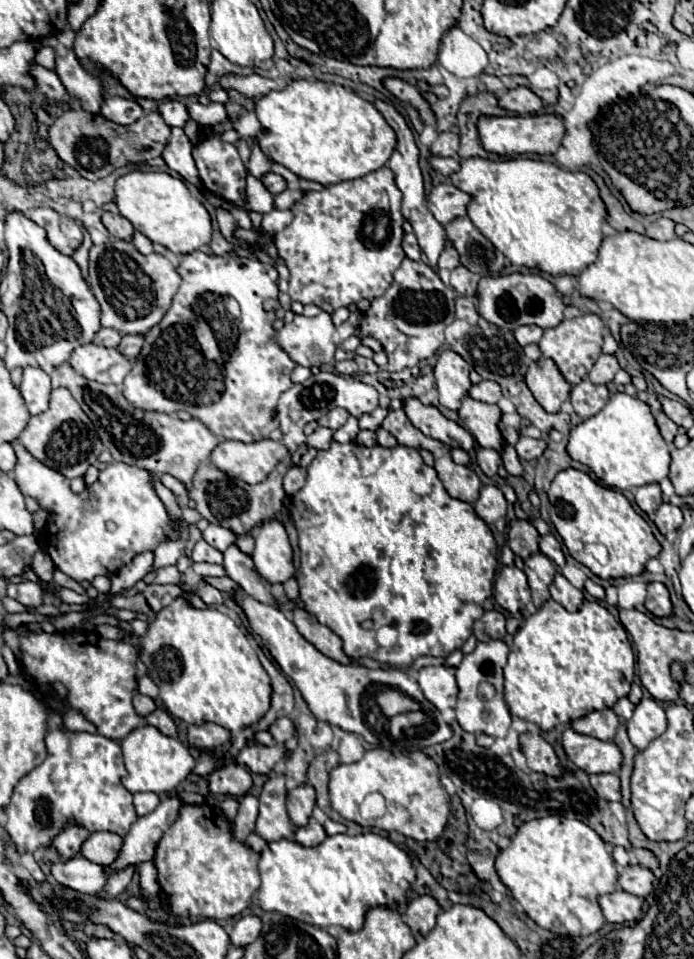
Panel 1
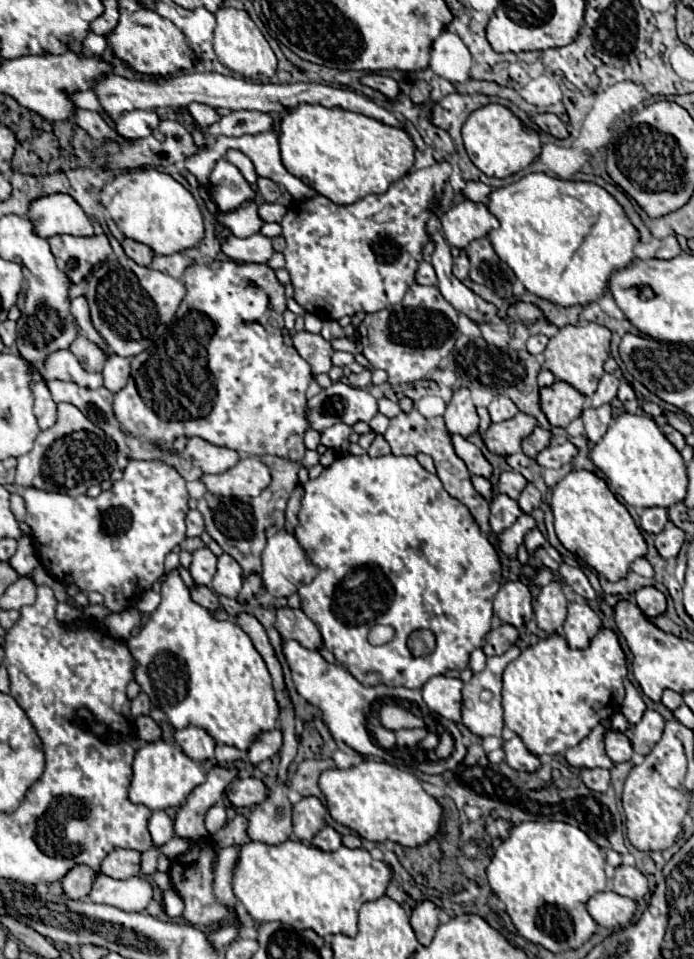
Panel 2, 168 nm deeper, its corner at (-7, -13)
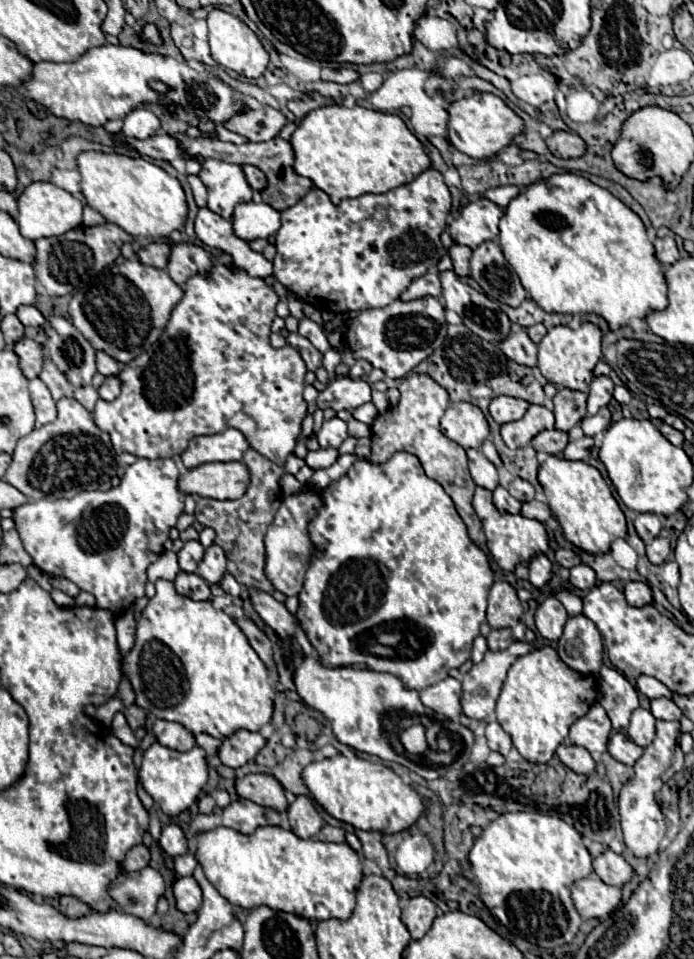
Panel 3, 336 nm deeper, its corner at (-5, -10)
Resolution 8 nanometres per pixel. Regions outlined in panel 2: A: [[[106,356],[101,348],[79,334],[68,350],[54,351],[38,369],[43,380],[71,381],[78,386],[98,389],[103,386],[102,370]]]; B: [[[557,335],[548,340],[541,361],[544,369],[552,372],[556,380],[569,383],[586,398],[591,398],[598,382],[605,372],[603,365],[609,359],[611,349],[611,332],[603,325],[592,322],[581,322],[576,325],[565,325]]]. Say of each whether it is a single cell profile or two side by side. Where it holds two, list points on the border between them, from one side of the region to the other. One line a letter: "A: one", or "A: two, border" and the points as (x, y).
A: two, border (68, 350), (88, 370), (100, 372)
B: one

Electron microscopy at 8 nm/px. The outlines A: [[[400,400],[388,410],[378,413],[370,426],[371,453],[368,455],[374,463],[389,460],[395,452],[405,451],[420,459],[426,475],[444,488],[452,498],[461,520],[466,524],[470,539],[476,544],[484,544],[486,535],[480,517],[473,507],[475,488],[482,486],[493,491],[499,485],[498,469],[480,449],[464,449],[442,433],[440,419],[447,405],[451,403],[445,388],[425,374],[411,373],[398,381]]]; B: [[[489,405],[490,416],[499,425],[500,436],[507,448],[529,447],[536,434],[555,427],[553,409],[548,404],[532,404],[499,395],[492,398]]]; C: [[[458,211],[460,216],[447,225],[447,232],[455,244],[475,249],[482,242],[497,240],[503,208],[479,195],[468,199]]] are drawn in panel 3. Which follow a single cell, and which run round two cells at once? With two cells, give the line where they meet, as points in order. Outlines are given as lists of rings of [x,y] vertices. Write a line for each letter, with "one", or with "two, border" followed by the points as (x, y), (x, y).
A: two, border (465, 449), (467, 468), (477, 485)
B: two, border (530, 403), (518, 419), (499, 425)
C: one

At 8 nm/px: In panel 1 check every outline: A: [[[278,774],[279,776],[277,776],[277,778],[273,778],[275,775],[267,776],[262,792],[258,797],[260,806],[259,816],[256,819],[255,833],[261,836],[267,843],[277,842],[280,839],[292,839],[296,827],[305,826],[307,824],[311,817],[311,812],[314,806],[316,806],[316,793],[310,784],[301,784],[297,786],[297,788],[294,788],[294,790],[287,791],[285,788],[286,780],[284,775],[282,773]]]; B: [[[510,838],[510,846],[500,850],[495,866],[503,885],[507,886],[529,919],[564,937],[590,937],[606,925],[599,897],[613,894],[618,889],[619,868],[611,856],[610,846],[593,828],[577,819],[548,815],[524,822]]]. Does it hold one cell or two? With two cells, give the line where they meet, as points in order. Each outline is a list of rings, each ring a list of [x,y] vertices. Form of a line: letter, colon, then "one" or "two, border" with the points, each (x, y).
A: two, border (287, 791), (285, 796), (286, 812), (295, 827)
B: one

